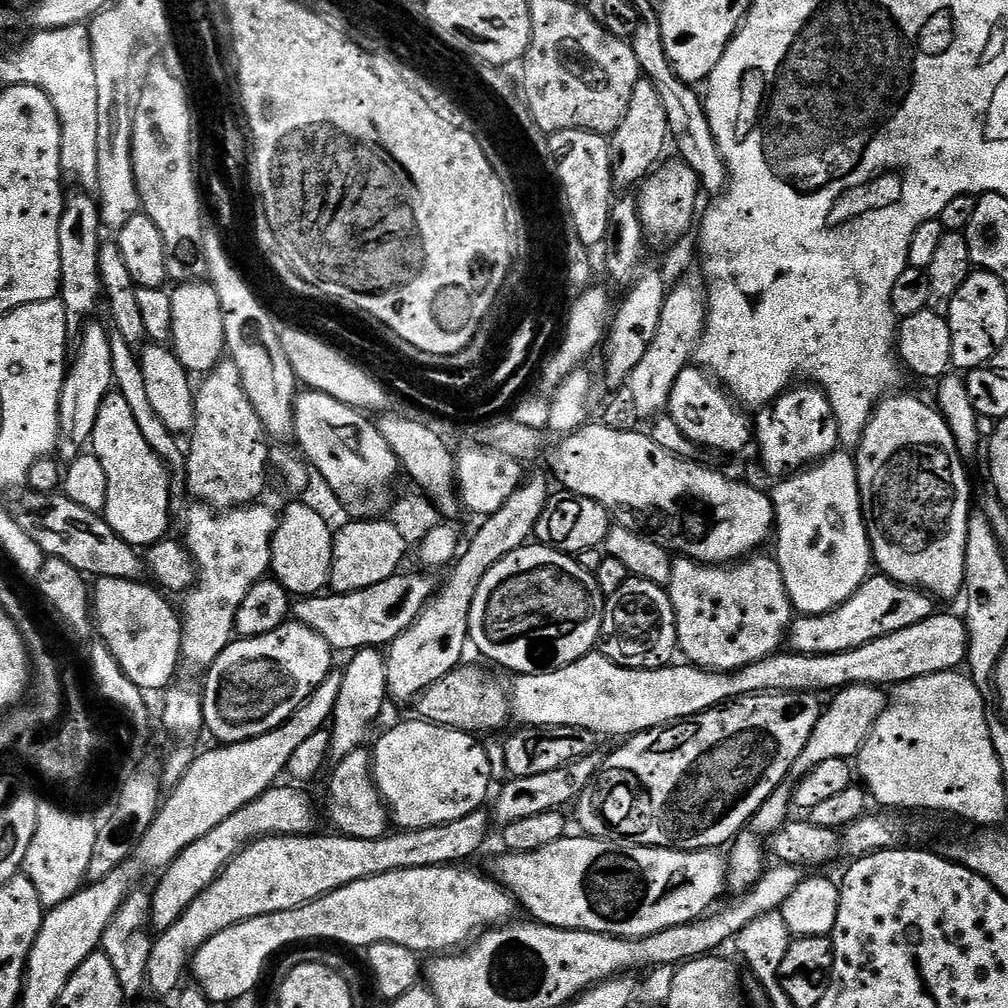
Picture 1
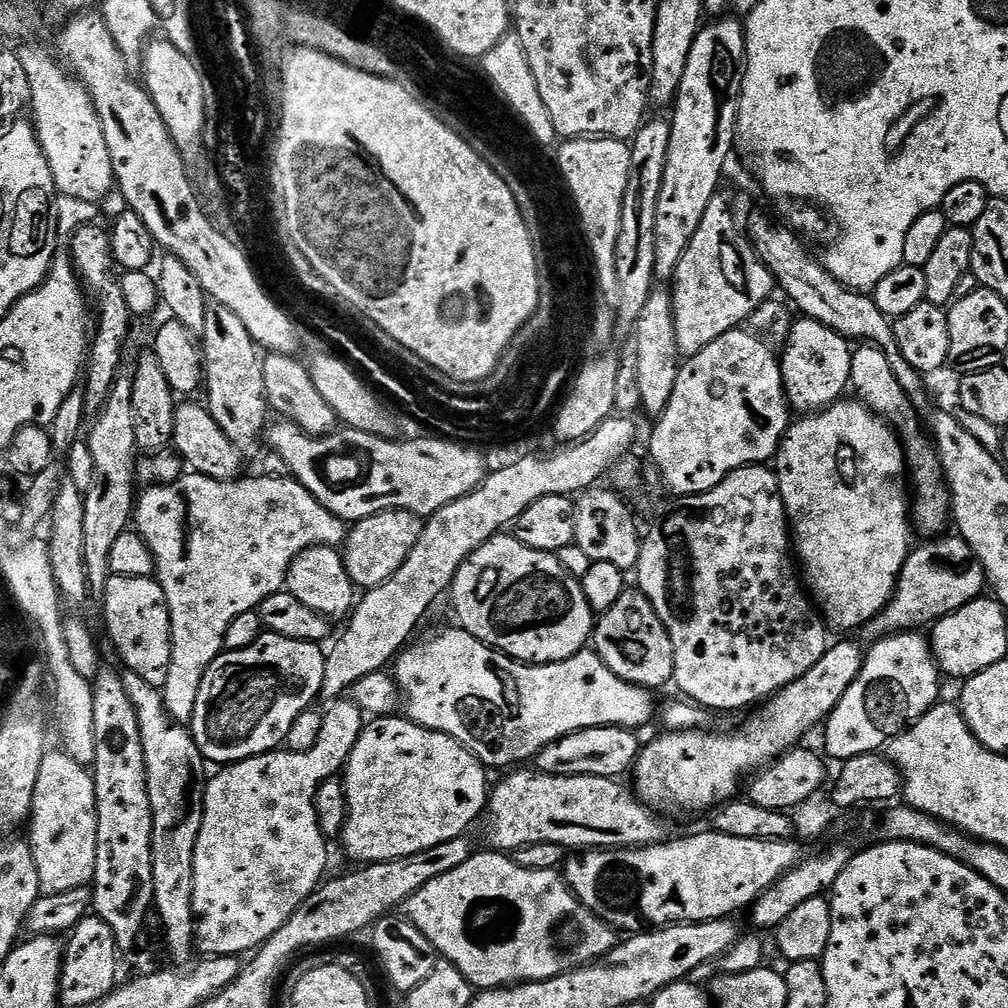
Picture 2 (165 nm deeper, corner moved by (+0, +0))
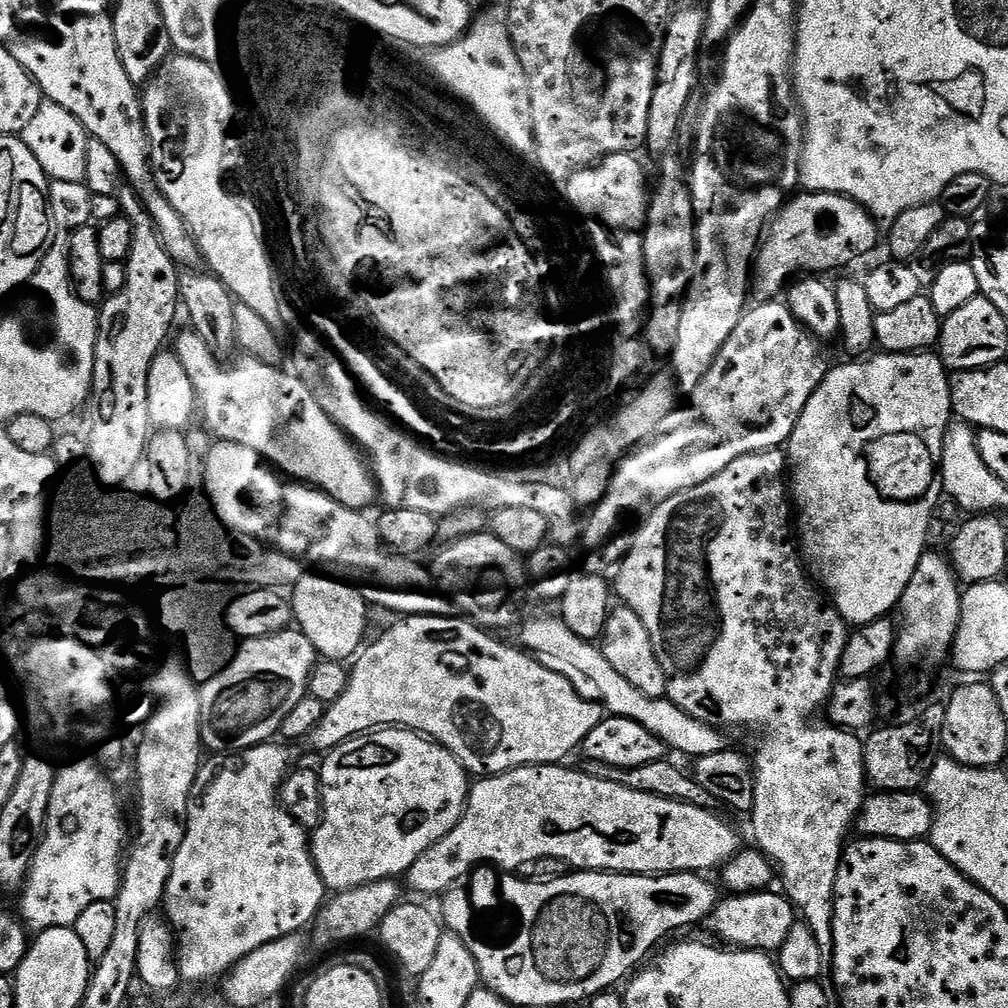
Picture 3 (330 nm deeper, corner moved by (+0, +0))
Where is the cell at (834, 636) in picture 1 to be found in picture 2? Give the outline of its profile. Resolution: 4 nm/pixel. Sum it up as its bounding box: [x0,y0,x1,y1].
[862,534,986,642]

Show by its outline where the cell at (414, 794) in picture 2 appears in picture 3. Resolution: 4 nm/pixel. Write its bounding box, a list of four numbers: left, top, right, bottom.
[310,726,470,893]

